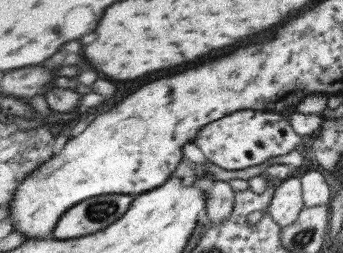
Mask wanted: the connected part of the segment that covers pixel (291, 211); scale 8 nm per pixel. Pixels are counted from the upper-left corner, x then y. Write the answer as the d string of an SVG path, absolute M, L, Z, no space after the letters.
M286 177L274 189L272 200L265 208L267 214L278 226L288 226L297 219L302 210L302 190L298 177Z

